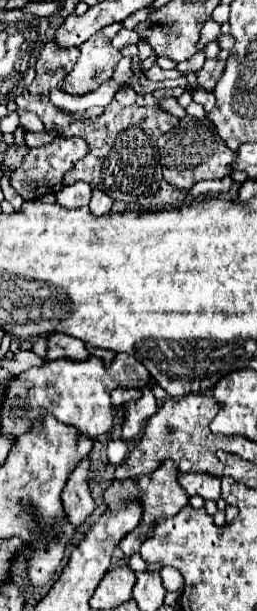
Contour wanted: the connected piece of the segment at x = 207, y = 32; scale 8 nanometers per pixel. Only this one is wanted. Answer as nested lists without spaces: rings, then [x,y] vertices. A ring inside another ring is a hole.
[[[209,19],[209,23],[205,23],[203,29],[201,29],[201,37],[199,37],[197,49],[203,51],[207,43],[211,43],[211,41],[215,41],[215,39],[219,37],[219,33],[221,33],[221,31],[219,31],[219,25],[217,25],[213,19]]]

